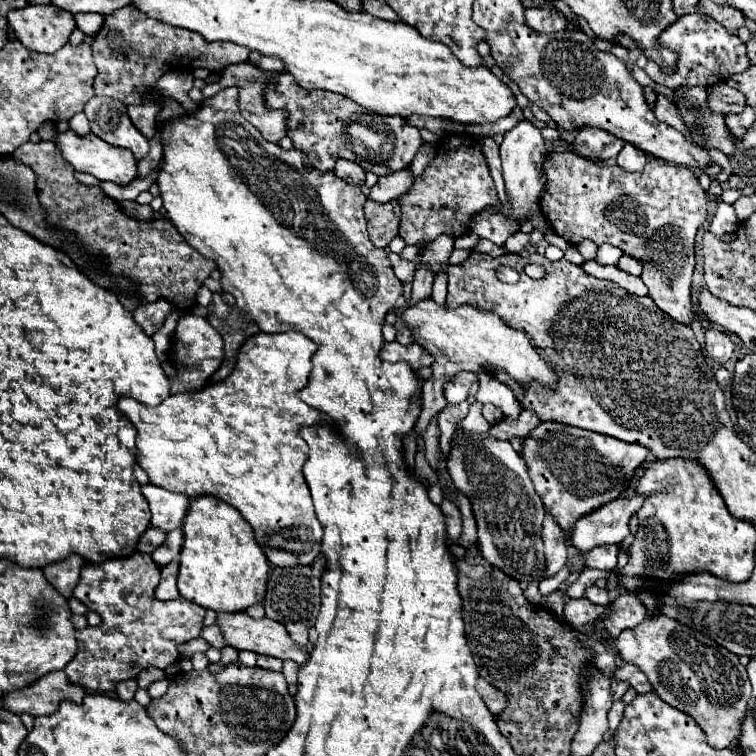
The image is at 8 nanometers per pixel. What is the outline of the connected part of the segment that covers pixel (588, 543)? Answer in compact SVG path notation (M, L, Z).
M628 496L612 500L590 514L578 518L574 530L568 538L570 546L578 554L586 554L596 546L620 544L628 534L628 520L642 506L642 496Z

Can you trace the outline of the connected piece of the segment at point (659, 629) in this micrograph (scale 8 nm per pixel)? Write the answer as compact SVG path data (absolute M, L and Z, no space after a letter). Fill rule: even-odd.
M658 614L654 618L648 616L636 628L622 630L618 640L616 640L616 648L618 648L618 654L620 654L622 660L634 662L640 670L644 670L644 674L648 676L654 692L664 702L668 702L670 706L686 712L688 716L692 716L698 722L698 726L706 732L708 744L712 748L738 750L740 728L742 728L742 722L746 718L746 704L752 696L752 686L750 686L750 680L748 680L748 674L746 674L746 668L738 662L736 654L730 654L730 650L718 646L712 638L708 638L700 632L698 632L698 638L694 638L690 630L686 630L676 620L670 620L662 614Z

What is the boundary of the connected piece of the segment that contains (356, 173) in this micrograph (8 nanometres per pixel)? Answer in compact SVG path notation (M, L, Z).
M338 158L336 160L334 174L340 176L340 178L344 178L350 184L362 184L364 182L364 168L360 164L350 162L350 160L344 160L344 158Z

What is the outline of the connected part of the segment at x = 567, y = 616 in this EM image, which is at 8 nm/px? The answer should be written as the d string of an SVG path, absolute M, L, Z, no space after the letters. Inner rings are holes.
M566 598L564 602L564 614L562 618L574 626L578 632L590 632L594 628L594 620L598 616L604 614L604 608L602 606L596 606L592 604L590 600L586 598L580 598L580 600L572 600L572 598Z

